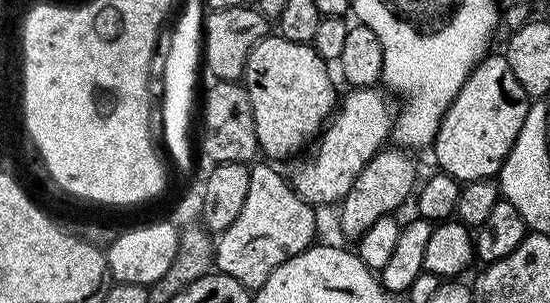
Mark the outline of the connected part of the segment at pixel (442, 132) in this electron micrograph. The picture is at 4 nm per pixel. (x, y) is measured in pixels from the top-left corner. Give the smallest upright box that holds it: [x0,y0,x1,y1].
[432,53,532,184]

